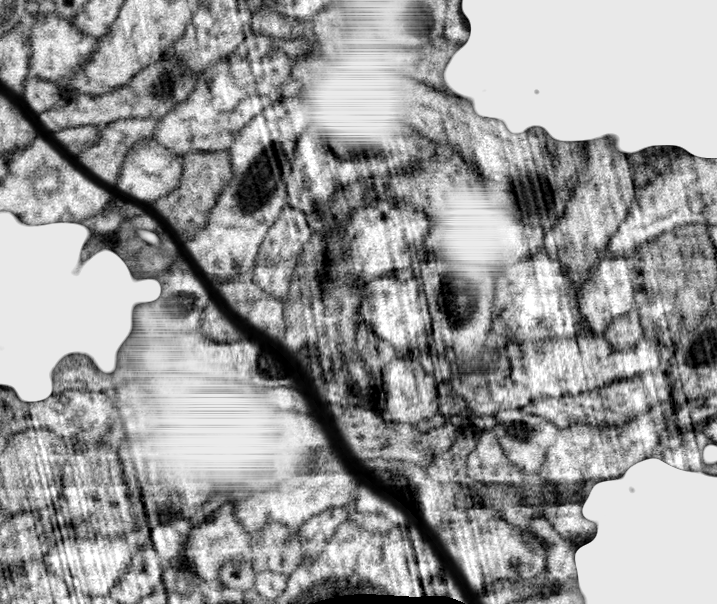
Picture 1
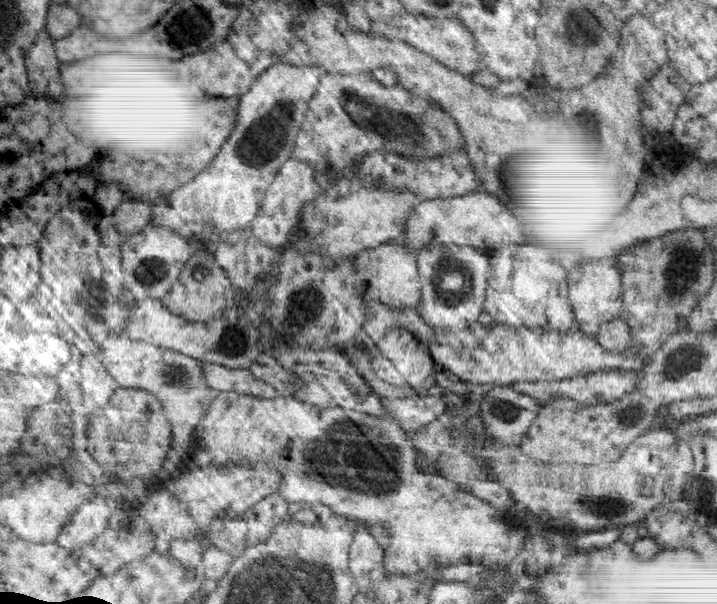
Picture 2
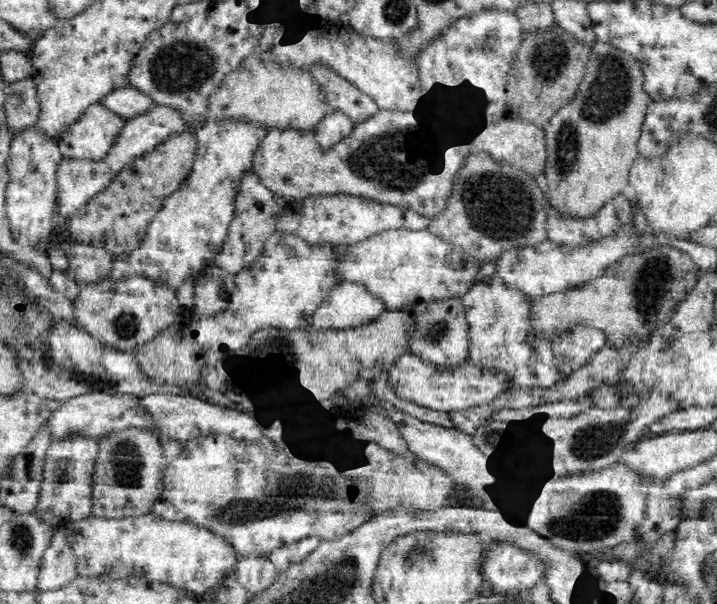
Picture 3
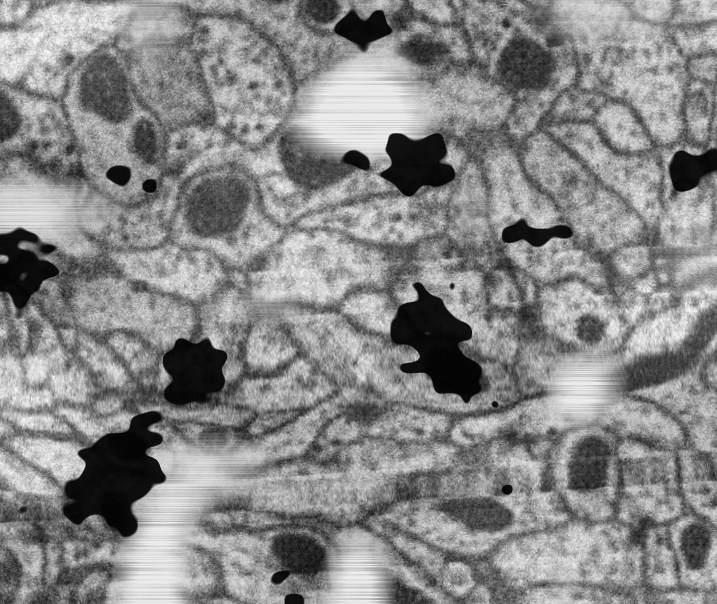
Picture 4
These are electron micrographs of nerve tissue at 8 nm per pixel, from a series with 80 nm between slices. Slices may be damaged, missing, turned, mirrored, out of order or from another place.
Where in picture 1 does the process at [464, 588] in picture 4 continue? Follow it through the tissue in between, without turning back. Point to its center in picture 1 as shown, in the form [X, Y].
[313, 533]

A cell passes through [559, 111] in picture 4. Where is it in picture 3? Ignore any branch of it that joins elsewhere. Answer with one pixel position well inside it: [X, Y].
[126, 102]

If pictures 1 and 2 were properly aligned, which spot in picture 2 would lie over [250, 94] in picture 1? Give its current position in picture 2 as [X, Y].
[270, 44]

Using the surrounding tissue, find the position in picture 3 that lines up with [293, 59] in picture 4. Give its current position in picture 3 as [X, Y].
[423, 59]

